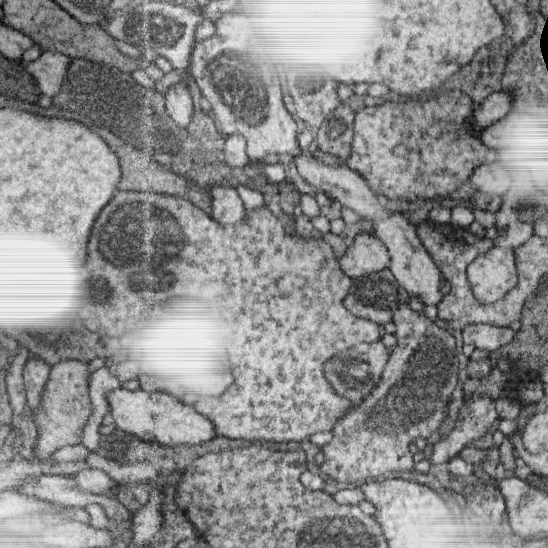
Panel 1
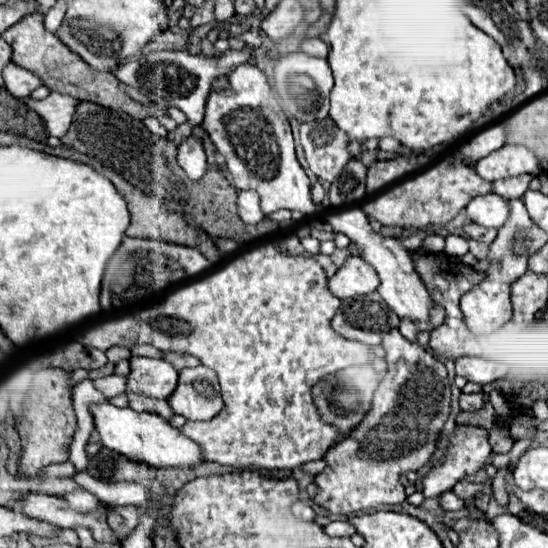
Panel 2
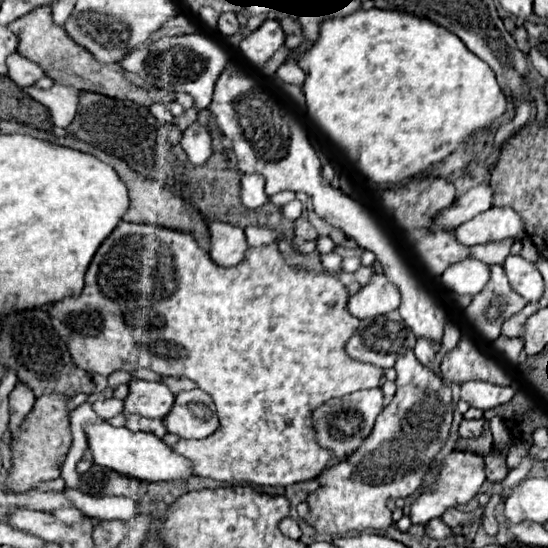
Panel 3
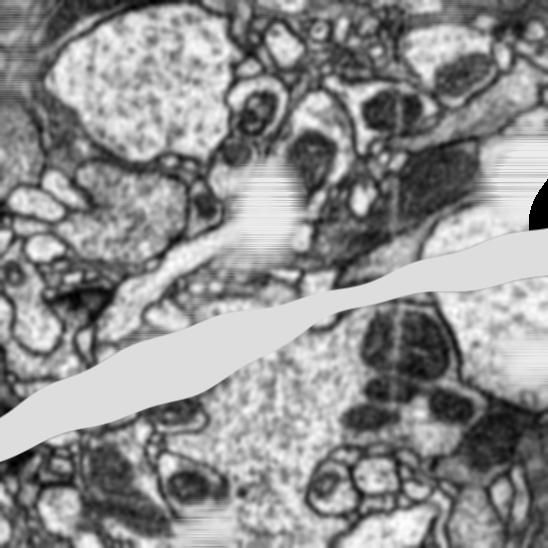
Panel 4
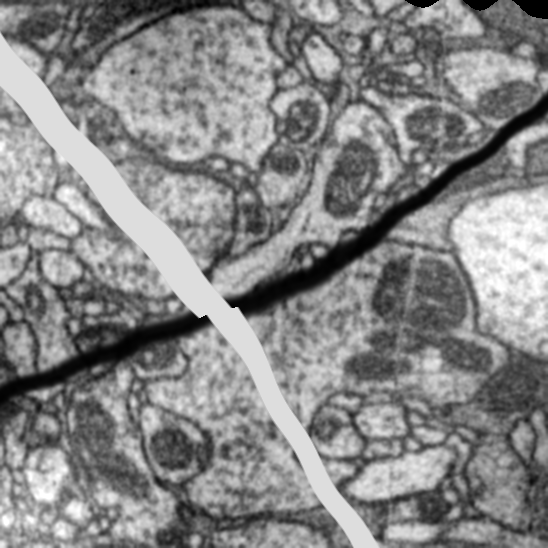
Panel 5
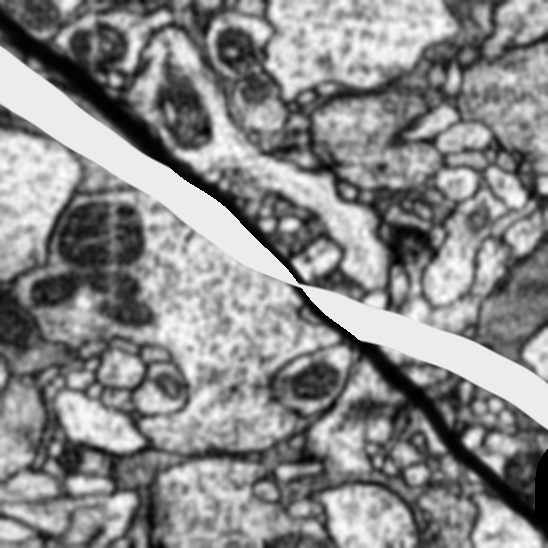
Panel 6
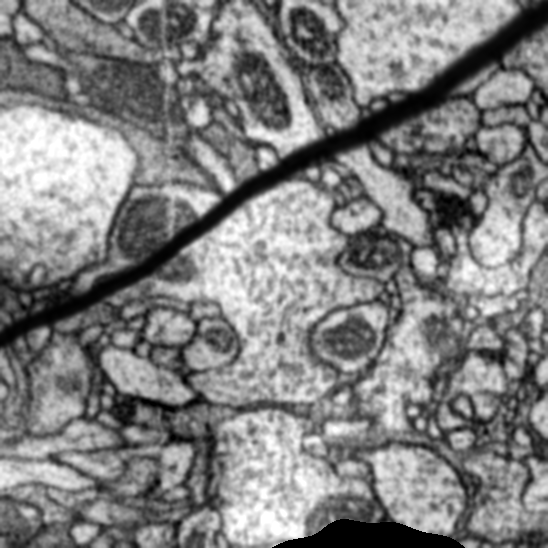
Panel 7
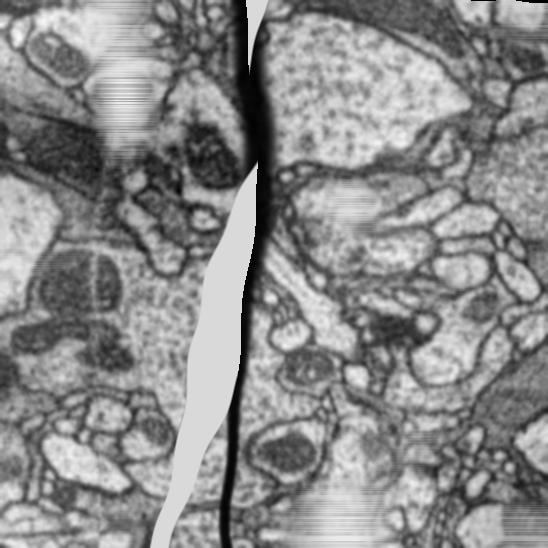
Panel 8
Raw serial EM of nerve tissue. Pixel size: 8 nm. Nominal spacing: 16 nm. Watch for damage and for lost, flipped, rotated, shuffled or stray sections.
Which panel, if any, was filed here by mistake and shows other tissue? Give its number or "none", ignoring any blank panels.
none

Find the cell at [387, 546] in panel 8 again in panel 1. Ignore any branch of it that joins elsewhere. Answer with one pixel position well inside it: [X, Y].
[460, 470]

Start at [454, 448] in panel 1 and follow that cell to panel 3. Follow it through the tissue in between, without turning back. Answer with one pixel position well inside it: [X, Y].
[461, 478]

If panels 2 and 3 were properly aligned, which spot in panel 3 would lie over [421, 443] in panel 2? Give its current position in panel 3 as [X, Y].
[415, 470]

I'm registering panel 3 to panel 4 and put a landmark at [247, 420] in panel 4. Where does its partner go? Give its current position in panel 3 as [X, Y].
[295, 349]

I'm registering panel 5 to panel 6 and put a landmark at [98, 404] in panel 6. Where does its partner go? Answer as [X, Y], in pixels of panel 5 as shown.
[405, 455]

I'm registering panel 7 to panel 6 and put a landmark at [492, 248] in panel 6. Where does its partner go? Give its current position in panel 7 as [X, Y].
[538, 214]

